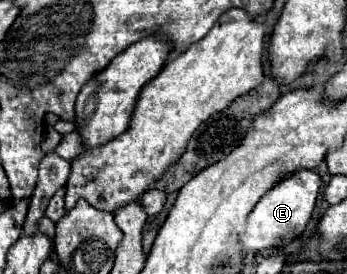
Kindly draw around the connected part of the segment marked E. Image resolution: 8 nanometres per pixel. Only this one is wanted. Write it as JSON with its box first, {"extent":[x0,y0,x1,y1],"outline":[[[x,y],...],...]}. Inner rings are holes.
{"extent":[242,170,320,254],"outline":[[[300,170],[300,172],[280,180],[272,190],[268,190],[260,198],[260,202],[254,206],[252,214],[248,216],[246,232],[242,236],[244,254],[266,252],[266,250],[282,246],[282,244],[290,242],[294,236],[298,236],[312,216],[312,210],[314,210],[316,198],[318,198],[318,190],[320,190],[320,176],[314,170]]]}

